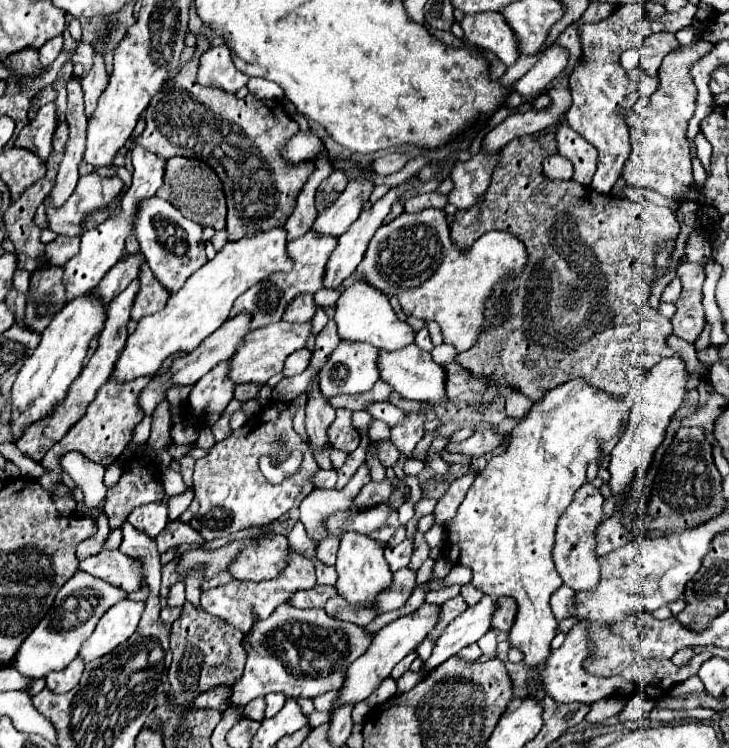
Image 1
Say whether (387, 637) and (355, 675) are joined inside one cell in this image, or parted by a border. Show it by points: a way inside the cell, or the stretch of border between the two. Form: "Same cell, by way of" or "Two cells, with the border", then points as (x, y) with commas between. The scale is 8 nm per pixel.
Same cell, by way of (375, 657)

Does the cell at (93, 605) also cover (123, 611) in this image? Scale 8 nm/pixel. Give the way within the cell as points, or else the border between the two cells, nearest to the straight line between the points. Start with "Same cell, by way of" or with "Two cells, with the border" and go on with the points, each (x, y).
Two cells, with the border (78, 657), (82, 644), (92, 635), (98, 620), (102, 618), (106, 610), (109, 610), (120, 600), (126, 599)

